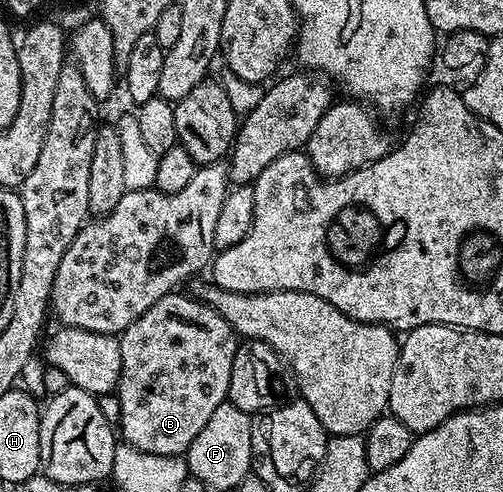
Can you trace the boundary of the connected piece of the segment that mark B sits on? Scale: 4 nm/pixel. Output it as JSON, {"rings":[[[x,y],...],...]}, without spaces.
{"rings":[[[171,292],[165,294],[160,300],[156,300],[156,304],[152,304],[152,308],[148,308],[144,312],[144,316],[140,316],[135,320],[128,329],[122,331],[118,338],[122,371],[120,372],[116,393],[120,400],[120,412],[122,415],[117,425],[120,427],[120,434],[124,441],[132,448],[140,448],[140,452],[152,452],[156,456],[185,455],[186,450],[192,444],[192,440],[196,440],[196,436],[203,430],[204,424],[208,424],[208,419],[211,418],[212,412],[216,412],[216,408],[220,408],[220,404],[227,401],[230,392],[230,381],[232,380],[232,360],[238,351],[239,341],[239,335],[234,333],[233,328],[228,324],[228,320],[224,320],[224,316],[220,316],[211,306],[206,306],[189,293]]]}

